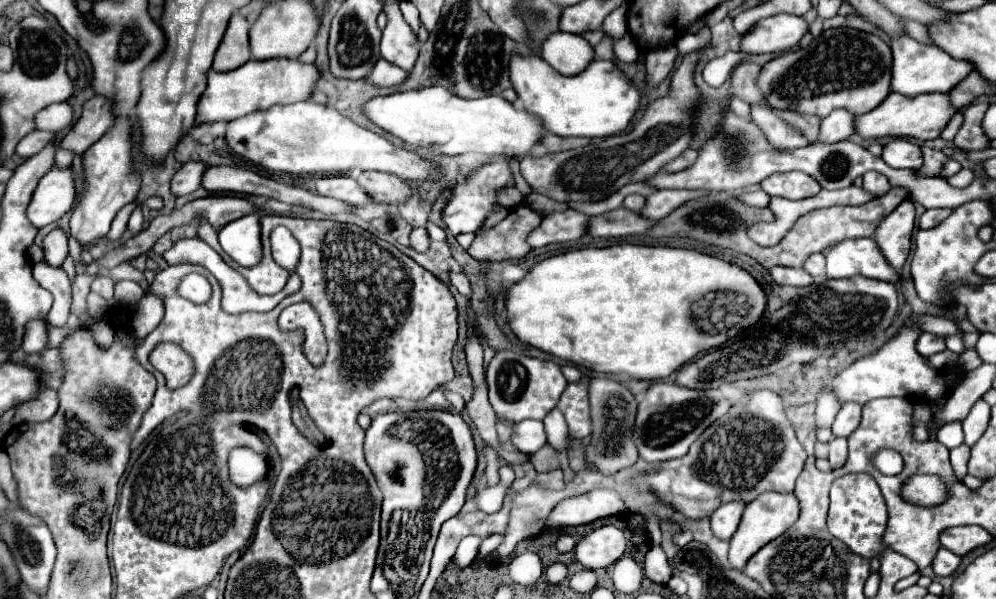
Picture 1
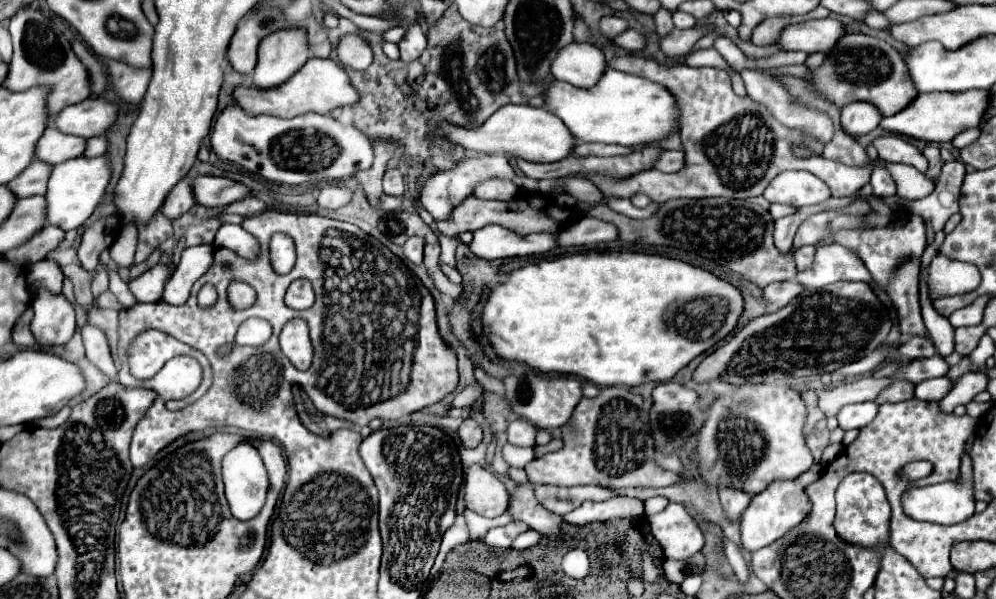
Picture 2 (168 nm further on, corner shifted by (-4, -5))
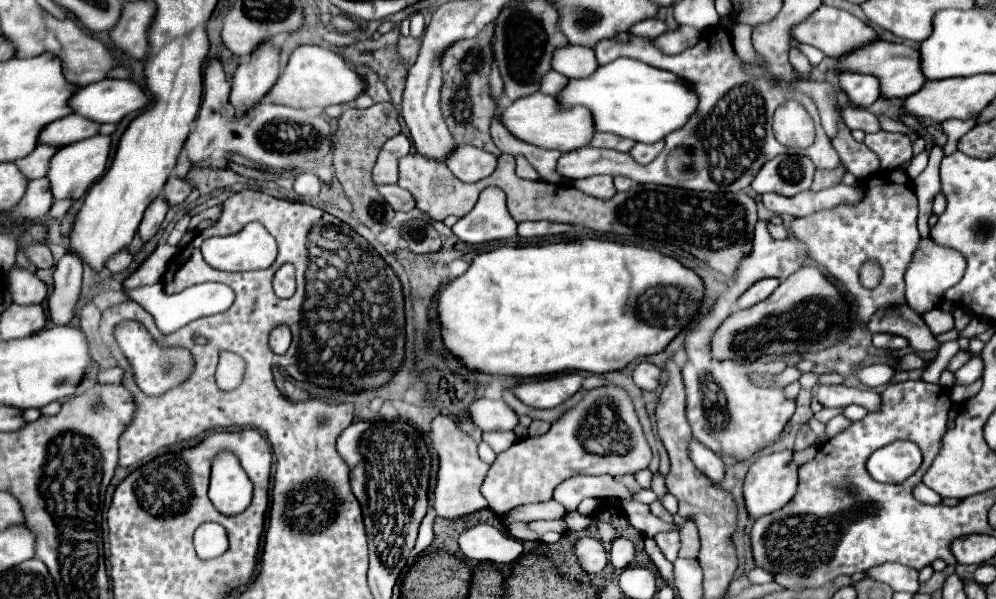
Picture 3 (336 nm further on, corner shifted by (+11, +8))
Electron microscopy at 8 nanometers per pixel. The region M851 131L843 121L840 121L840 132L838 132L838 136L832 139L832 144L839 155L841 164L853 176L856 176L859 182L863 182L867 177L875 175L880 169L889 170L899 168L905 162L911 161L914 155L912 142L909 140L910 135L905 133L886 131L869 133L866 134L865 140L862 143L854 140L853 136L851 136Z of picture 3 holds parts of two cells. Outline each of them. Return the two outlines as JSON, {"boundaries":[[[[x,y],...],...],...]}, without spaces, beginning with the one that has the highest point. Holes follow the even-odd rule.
{"boundaries":[[[[840,121],[840,132],[832,139],[832,144],[844,168],[863,182],[880,171],[880,158],[865,143],[855,141],[851,131]]],[[[879,131],[866,134],[863,143],[880,158],[880,169],[895,169],[911,161],[914,153],[910,135]]]]}

